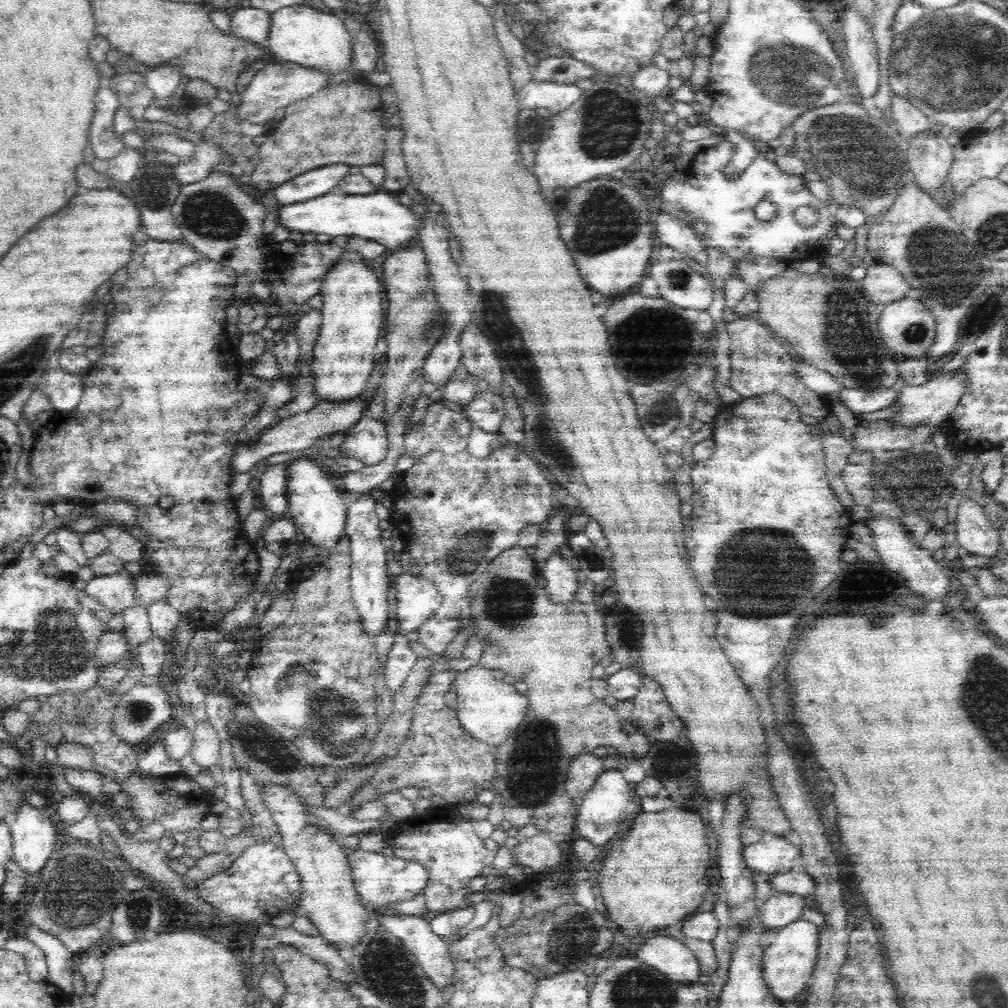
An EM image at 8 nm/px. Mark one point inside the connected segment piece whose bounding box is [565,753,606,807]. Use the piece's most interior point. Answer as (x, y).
(584, 771)

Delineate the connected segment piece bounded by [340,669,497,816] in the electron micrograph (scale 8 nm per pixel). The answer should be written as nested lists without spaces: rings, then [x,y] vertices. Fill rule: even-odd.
[[[453,669],[439,671],[422,685],[413,708],[409,734],[398,748],[398,754],[378,764],[374,777],[356,792],[344,809],[340,809],[344,816],[352,816],[358,806],[376,801],[380,793],[399,791],[406,786],[412,786],[416,790],[428,788],[448,804],[470,804],[476,799],[484,782],[494,780],[497,748],[469,736],[458,720],[456,709],[448,707],[444,702],[443,698],[453,689],[458,674]]]

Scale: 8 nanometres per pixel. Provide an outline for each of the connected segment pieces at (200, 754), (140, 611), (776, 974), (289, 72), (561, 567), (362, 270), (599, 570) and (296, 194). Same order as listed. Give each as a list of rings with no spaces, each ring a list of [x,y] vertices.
[[[210,721],[196,724],[193,731],[191,756],[202,768],[217,769],[220,762],[220,740]]]
[[[135,600],[134,605],[124,610],[122,620],[124,620],[124,630],[122,633],[127,640],[129,652],[136,650],[140,644],[144,644],[146,640],[150,640],[153,636],[147,609],[137,604],[137,600]]]
[[[801,918],[773,934],[772,943],[764,950],[762,976],[774,999],[782,1003],[790,1001],[810,984],[817,961],[818,936],[819,926]]]
[[[290,62],[268,64],[253,76],[246,90],[241,93],[241,102],[236,105],[239,119],[248,120],[248,122],[260,126],[278,119],[288,105],[294,104],[298,100],[304,100],[304,98],[308,98],[308,96],[326,87],[329,75]]]
[[[559,551],[552,553],[539,572],[546,579],[545,589],[554,603],[576,601],[575,592],[580,587],[575,570],[570,567],[566,557]]]
[[[340,260],[332,266],[332,270],[324,275],[324,282],[320,295],[322,295],[323,306],[322,322],[320,324],[319,336],[312,352],[312,374],[314,375],[314,389],[320,400],[329,402],[350,402],[356,400],[364,392],[368,376],[376,361],[376,344],[380,339],[382,320],[384,320],[384,308],[380,292],[382,292],[381,278],[371,270],[370,266],[363,260]]]
[[[585,532],[568,535],[566,546],[579,560],[579,569],[593,584],[603,583],[612,574],[612,554],[598,550],[598,547],[586,537]]]
[[[346,163],[324,165],[268,191],[282,205],[296,204],[333,192],[340,180],[348,174],[350,166]]]

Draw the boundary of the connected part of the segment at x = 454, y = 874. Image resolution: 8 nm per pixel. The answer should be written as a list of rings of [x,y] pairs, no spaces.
[[[416,815],[395,827],[385,839],[394,856],[403,858],[404,861],[416,861],[428,872],[428,884],[421,894],[425,898],[427,912],[435,914],[472,906],[464,897],[471,893],[470,882],[473,878],[480,877],[482,868],[492,865],[495,857],[494,851],[484,847],[482,838],[474,833],[469,821],[462,818],[454,822],[427,822],[426,818]]]

